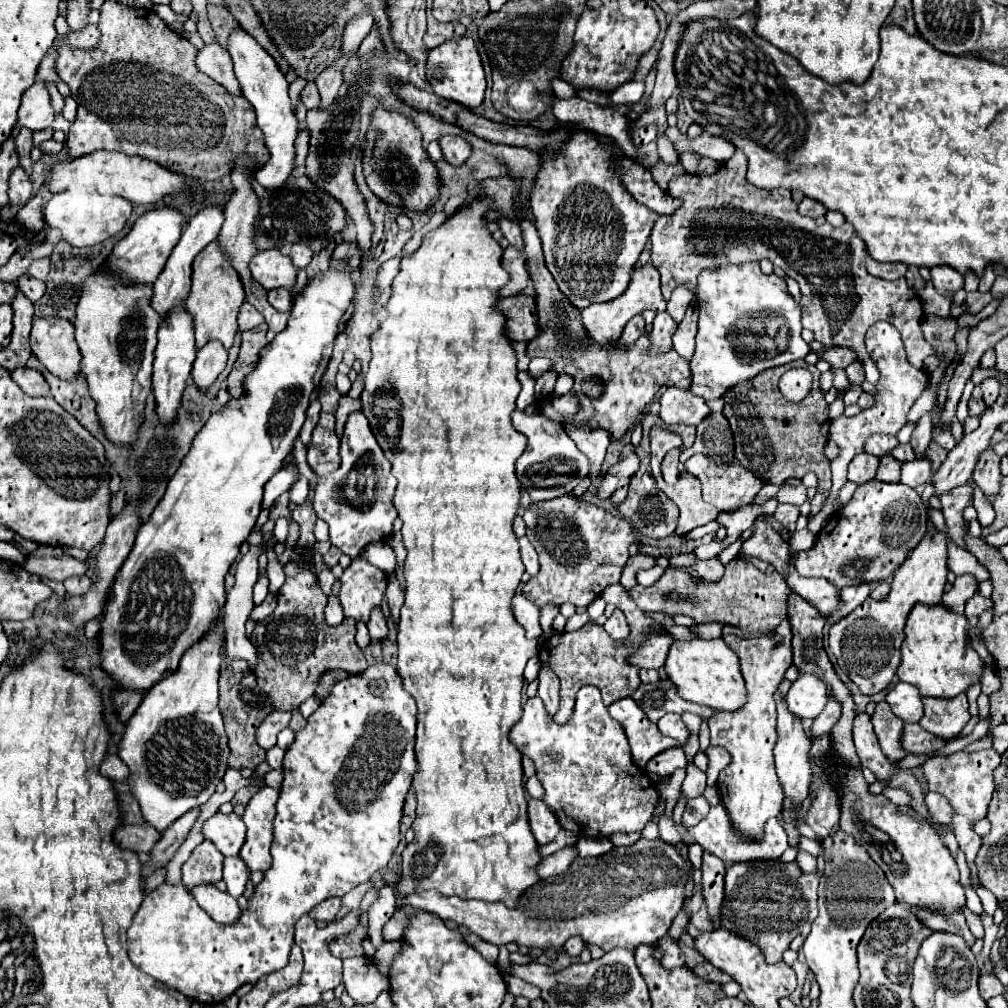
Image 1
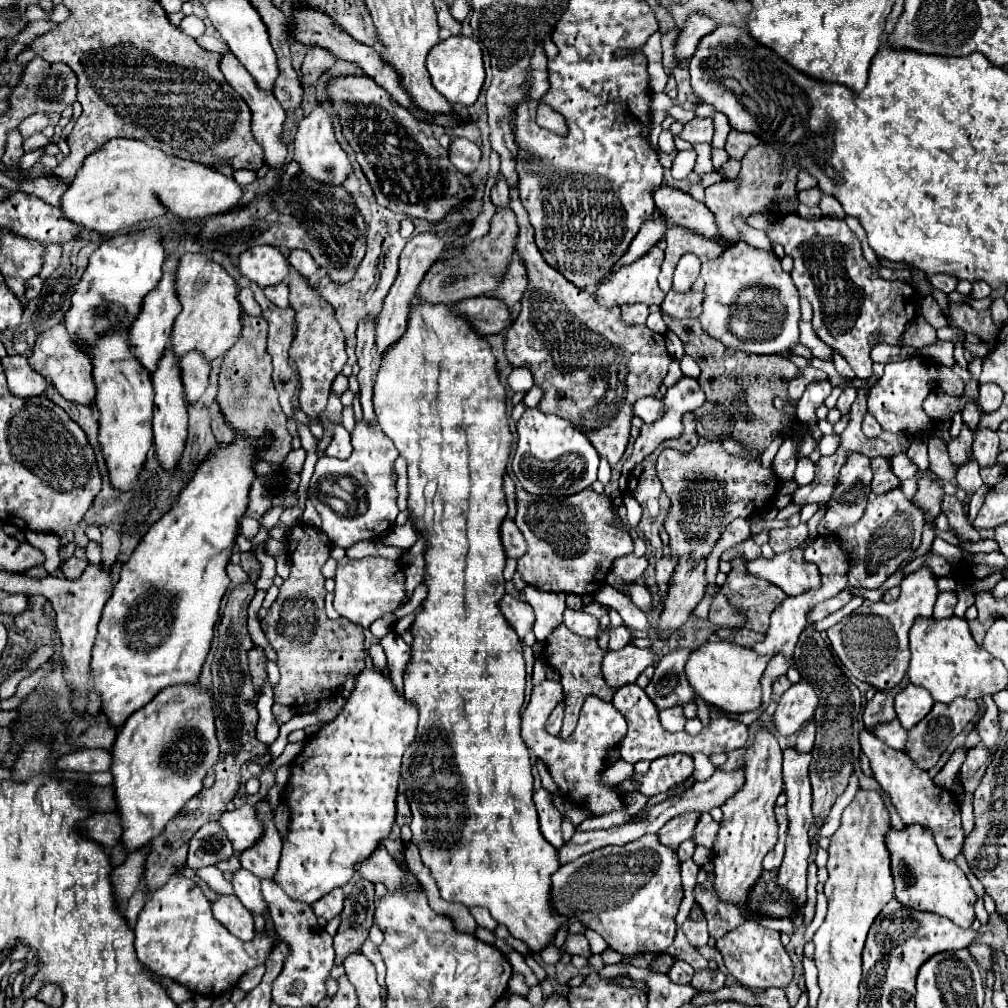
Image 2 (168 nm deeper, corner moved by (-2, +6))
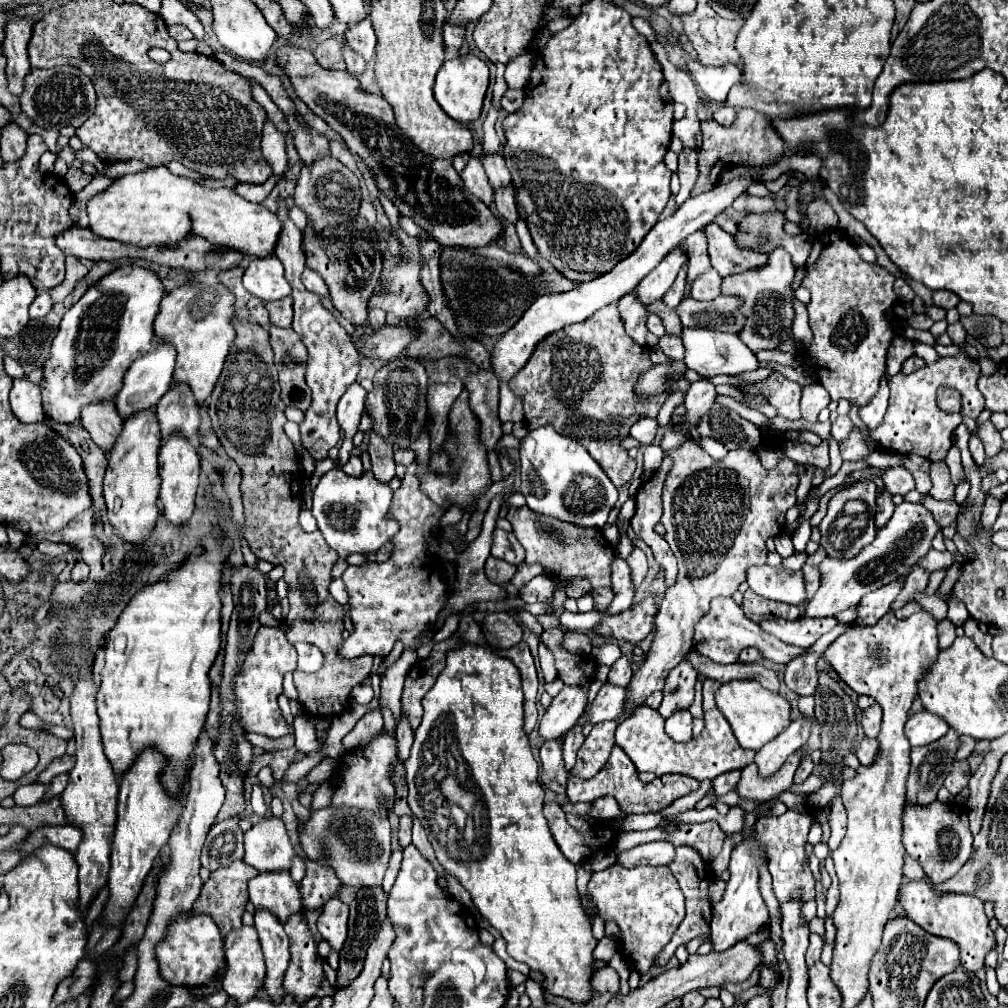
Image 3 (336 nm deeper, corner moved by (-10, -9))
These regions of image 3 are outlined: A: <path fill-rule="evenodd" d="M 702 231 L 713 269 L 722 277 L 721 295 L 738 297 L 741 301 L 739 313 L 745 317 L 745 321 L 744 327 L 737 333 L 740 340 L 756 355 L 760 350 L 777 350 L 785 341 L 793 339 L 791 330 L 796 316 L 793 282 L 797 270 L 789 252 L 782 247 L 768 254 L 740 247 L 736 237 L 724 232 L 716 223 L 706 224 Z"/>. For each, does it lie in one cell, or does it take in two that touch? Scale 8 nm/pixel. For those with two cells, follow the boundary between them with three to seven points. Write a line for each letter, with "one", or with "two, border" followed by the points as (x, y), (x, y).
A: two, border (768, 254), (766, 261), (761, 265), (722, 277)

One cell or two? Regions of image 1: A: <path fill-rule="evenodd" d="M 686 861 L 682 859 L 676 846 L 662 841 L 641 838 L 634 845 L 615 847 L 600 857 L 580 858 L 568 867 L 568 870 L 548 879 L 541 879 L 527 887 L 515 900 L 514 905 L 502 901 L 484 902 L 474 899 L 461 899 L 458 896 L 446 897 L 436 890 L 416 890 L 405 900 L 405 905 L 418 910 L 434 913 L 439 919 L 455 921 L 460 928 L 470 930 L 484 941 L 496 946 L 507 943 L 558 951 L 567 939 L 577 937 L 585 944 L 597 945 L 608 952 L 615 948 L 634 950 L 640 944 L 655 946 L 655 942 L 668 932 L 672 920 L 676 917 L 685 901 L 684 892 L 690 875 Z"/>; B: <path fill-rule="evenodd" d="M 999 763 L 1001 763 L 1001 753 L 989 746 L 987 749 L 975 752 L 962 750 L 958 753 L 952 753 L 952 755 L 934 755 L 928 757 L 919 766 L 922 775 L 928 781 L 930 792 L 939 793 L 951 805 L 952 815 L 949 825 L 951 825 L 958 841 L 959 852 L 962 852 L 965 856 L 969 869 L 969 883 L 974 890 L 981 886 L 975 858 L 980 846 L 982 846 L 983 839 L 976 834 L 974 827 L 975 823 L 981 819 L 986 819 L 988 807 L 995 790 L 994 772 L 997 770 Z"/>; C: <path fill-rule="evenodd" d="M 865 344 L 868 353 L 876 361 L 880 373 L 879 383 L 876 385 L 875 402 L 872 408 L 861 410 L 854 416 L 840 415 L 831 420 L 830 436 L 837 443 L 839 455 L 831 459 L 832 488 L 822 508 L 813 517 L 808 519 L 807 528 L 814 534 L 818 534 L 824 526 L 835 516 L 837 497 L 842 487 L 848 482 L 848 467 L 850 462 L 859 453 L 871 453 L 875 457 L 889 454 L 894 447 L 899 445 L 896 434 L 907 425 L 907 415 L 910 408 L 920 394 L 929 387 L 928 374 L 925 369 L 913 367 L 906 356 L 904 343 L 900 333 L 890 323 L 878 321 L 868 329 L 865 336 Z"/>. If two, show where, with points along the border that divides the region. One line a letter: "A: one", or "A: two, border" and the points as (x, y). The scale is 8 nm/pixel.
A: one
B: one
C: two, border (894, 436), (887, 433), (872, 435), (865, 442), (865, 451)

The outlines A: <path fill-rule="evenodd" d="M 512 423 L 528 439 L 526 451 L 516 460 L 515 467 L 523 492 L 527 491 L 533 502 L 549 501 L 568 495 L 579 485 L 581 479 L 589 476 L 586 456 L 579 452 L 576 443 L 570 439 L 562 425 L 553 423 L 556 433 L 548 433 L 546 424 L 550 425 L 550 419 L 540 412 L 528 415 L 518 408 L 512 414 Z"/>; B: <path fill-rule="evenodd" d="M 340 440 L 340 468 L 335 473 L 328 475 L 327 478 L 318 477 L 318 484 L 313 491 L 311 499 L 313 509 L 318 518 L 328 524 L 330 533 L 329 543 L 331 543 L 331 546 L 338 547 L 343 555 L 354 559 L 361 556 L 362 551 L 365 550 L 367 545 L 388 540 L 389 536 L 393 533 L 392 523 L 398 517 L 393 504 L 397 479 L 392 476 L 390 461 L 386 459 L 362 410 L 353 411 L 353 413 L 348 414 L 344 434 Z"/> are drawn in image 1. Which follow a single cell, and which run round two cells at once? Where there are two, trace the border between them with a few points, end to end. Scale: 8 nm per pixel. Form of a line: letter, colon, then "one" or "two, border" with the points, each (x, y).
A: one
B: one

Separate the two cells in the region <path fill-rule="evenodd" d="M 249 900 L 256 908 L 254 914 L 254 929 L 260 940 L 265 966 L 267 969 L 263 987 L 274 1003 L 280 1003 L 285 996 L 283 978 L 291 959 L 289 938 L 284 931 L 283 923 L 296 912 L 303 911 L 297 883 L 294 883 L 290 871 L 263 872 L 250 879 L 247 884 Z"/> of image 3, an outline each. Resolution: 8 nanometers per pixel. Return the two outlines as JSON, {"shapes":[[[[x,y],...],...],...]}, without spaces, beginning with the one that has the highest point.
{"shapes":[[[[290,871],[259,873],[247,887],[254,908],[269,910],[279,922],[285,923],[292,914],[304,910]]],[[[256,909],[254,914],[254,929],[260,940],[265,966],[267,969],[263,987],[266,988],[268,995],[274,1003],[280,1003],[285,996],[283,989],[283,978],[288,969],[288,963],[291,959],[289,952],[289,938],[283,928],[283,922],[277,920],[277,916],[266,909]]]]}

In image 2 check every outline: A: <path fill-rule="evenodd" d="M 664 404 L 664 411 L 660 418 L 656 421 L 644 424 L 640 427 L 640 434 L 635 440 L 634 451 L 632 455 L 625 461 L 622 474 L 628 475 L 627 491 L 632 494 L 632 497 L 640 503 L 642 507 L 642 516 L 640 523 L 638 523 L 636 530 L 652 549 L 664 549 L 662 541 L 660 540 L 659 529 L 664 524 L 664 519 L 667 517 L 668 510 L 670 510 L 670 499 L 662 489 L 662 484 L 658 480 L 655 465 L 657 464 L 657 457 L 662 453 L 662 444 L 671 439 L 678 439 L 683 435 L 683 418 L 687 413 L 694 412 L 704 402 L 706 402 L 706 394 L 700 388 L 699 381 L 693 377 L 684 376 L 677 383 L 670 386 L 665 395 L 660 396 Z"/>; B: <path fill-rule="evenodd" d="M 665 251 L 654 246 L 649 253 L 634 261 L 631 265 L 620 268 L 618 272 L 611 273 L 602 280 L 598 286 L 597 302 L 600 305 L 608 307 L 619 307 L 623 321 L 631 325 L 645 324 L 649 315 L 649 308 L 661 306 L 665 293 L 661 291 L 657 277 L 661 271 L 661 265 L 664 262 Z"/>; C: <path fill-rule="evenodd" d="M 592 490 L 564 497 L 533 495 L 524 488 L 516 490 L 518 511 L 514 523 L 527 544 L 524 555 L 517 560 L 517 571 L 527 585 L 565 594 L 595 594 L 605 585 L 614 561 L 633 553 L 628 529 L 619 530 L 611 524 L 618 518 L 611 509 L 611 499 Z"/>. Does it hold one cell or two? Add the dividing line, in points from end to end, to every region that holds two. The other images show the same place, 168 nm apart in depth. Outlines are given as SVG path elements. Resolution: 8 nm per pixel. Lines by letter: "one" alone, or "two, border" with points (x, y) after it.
A: two, border (660, 446), (643, 460), (627, 474)
B: two, border (650, 306), (643, 302), (635, 302), (633, 304), (622, 304), (619, 307)
C: one

